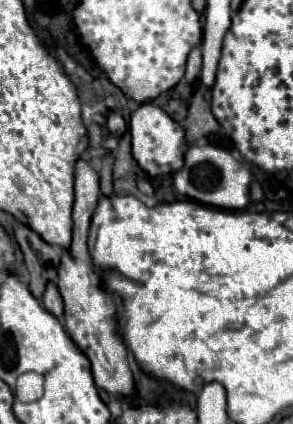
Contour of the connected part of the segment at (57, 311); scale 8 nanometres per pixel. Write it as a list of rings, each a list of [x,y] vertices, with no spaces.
[[[52,284],[46,286],[44,298],[42,298],[42,306],[44,306],[44,310],[48,310],[52,316],[62,318],[62,296],[60,296],[60,292],[58,292],[56,286],[52,286]]]

